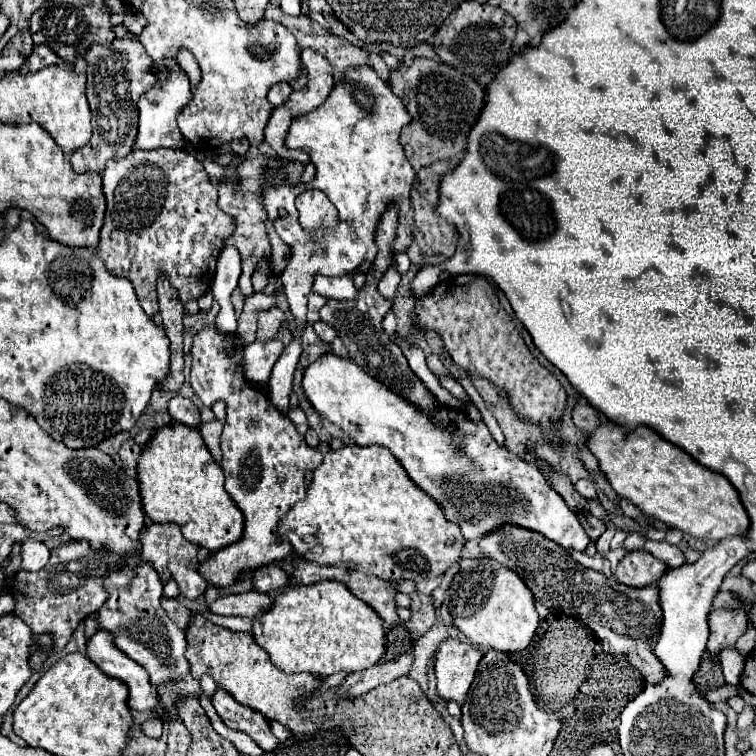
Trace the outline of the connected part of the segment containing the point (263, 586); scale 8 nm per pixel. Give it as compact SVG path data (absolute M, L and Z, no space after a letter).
M274 564L256 568L252 572L252 588L262 592L262 594L276 592L278 588L282 588L286 584L288 584L288 576L278 566L274 566Z

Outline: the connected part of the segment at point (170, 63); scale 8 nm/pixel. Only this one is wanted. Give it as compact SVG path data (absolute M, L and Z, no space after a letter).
M164 60L162 64L154 64L158 70L158 80L156 84L142 94L142 98L138 100L138 112L140 112L140 122L138 122L138 136L134 146L140 150L156 150L156 148L184 148L186 140L184 136L178 132L176 126L176 116L182 110L182 106L188 104L190 100L190 82L188 76L178 68L178 64L174 60Z

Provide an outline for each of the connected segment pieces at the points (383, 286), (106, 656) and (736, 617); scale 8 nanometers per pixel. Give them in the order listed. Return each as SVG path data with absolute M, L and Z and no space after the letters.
M388 268L388 270L384 272L384 276L380 278L380 282L378 282L378 292L380 292L386 300L394 300L398 284L400 284L400 274L398 274L394 268Z
M98 630L94 636L86 640L86 656L108 676L122 680L130 690L130 708L138 712L158 712L164 714L160 708L160 696L150 688L146 670L130 660L118 646L114 644L114 636L108 630Z
M712 610L710 620L710 638L708 638L708 654L712 660L724 650L736 644L736 640L746 632L746 614L738 610Z

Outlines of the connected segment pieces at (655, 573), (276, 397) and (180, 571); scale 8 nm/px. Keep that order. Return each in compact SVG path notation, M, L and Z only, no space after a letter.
M636 550L636 552L628 552L620 560L614 576L618 582L622 582L626 586L642 588L642 586L654 584L658 580L658 576L662 576L662 572L666 572L664 562L652 558L644 550Z
M296 332L292 342L284 348L284 352L278 358L278 362L274 364L272 376L270 376L270 382L268 382L268 386L270 386L270 402L278 410L282 410L284 414L288 412L288 396L290 396L294 368L296 368L300 352L302 352L302 346L300 346L298 332Z
M148 524L146 532L142 532L142 556L146 556L154 566L158 568L158 574L162 582L166 582L170 576L176 578L176 584L188 600L194 600L204 594L206 590L206 580L198 572L198 546L188 542L186 538L182 540L182 532L176 524Z

